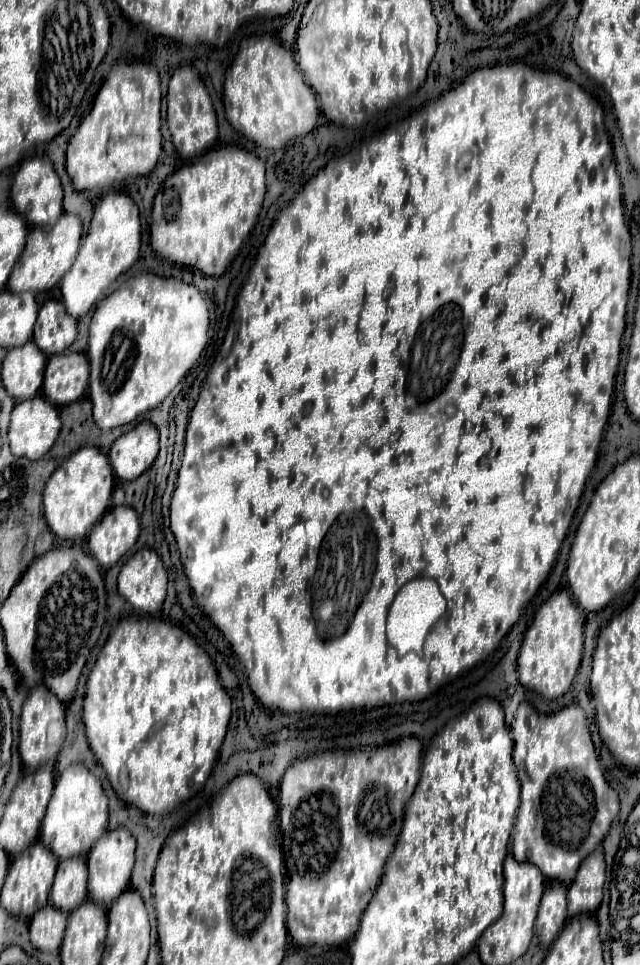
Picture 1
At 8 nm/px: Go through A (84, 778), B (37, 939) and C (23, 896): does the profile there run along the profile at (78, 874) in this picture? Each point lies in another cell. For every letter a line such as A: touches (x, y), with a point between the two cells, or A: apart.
A: touches (72, 856)
B: touches (58, 908)
C: touches (53, 881)

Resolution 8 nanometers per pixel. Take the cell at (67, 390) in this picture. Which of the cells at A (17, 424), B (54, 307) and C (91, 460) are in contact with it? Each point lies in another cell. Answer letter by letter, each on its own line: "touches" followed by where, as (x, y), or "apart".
A: touches (49, 402)
B: touches (59, 354)
C: apart

